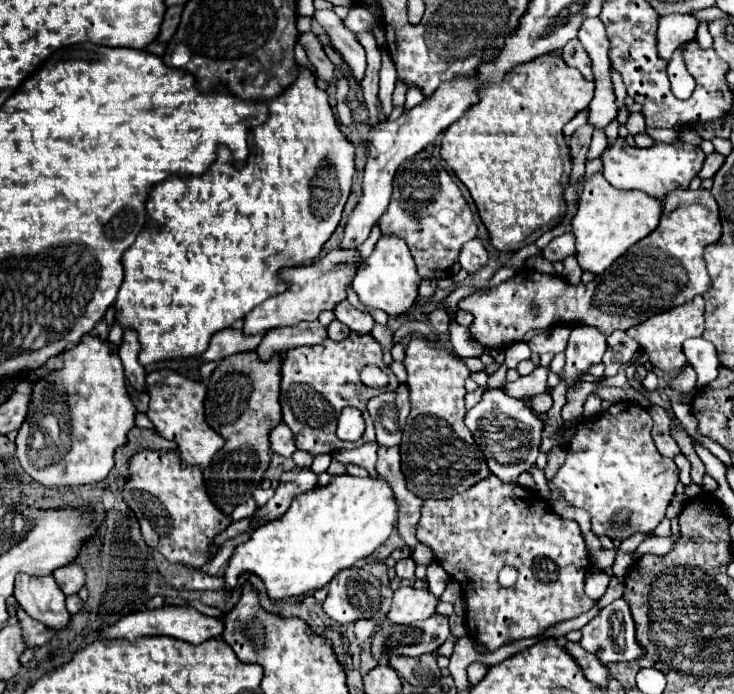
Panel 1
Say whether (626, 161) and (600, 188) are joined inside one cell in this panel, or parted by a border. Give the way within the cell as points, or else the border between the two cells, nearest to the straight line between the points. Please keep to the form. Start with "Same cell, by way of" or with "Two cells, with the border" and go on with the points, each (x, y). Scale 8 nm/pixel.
Two cells, with the border (602, 171), (602, 175), (611, 186), (619, 190), (645, 192), (645, 194), (662, 201)

